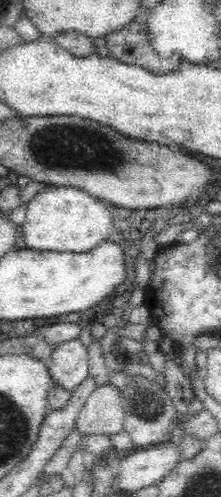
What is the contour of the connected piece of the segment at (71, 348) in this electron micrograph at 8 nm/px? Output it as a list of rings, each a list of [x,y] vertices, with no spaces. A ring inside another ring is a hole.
[[[78,338],[58,344],[48,359],[48,367],[63,392],[73,394],[89,377],[88,359],[93,355]]]

